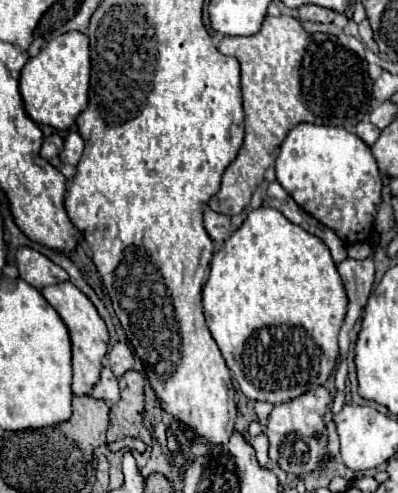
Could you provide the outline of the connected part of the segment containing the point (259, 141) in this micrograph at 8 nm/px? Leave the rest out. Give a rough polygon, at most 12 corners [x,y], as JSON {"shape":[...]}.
{"shape":[[266,16],[224,36],[244,146],[210,200],[236,216],[300,122],[354,126],[372,100],[338,36]]}

